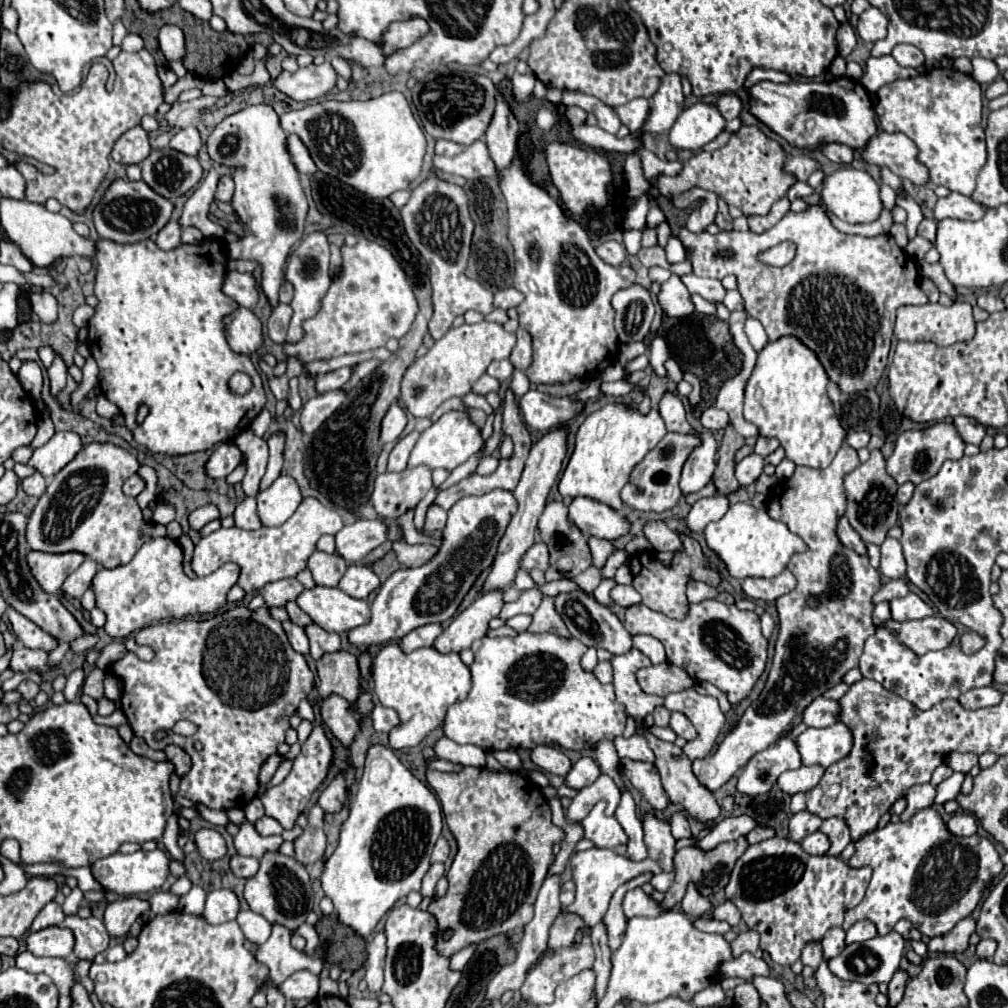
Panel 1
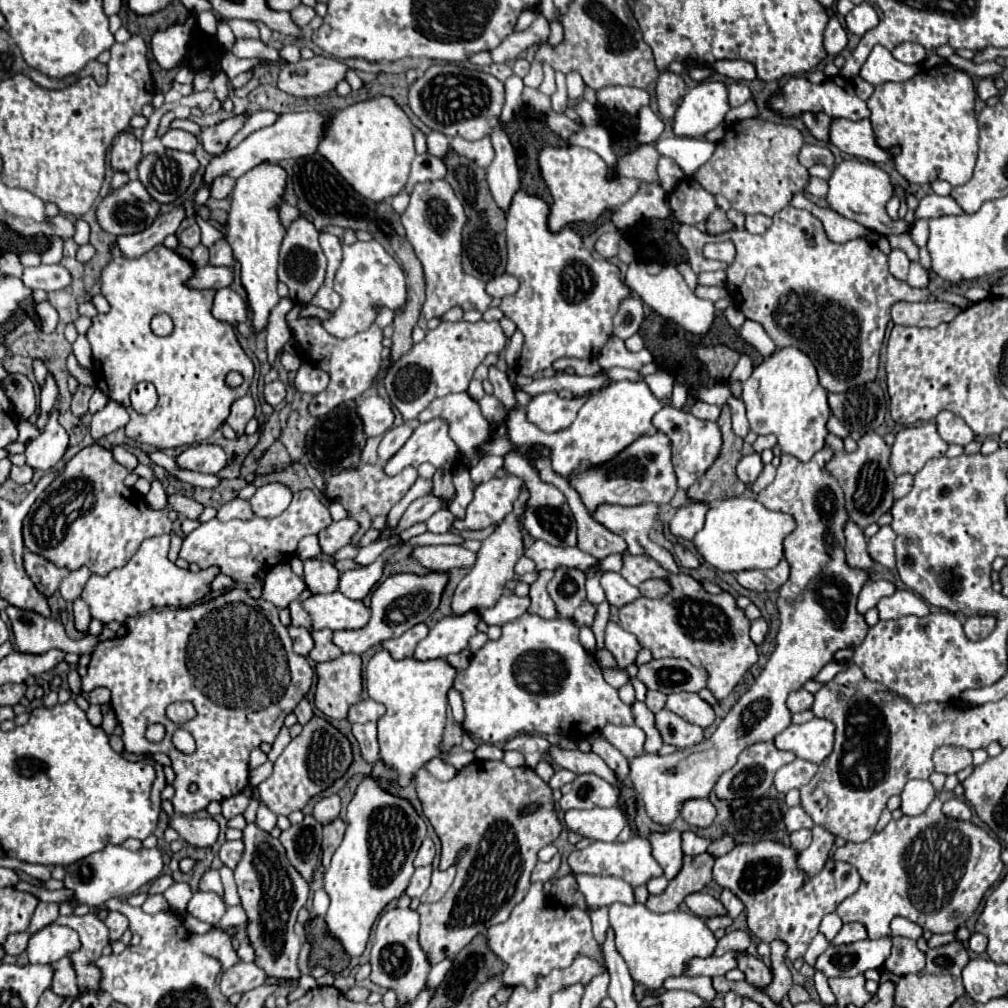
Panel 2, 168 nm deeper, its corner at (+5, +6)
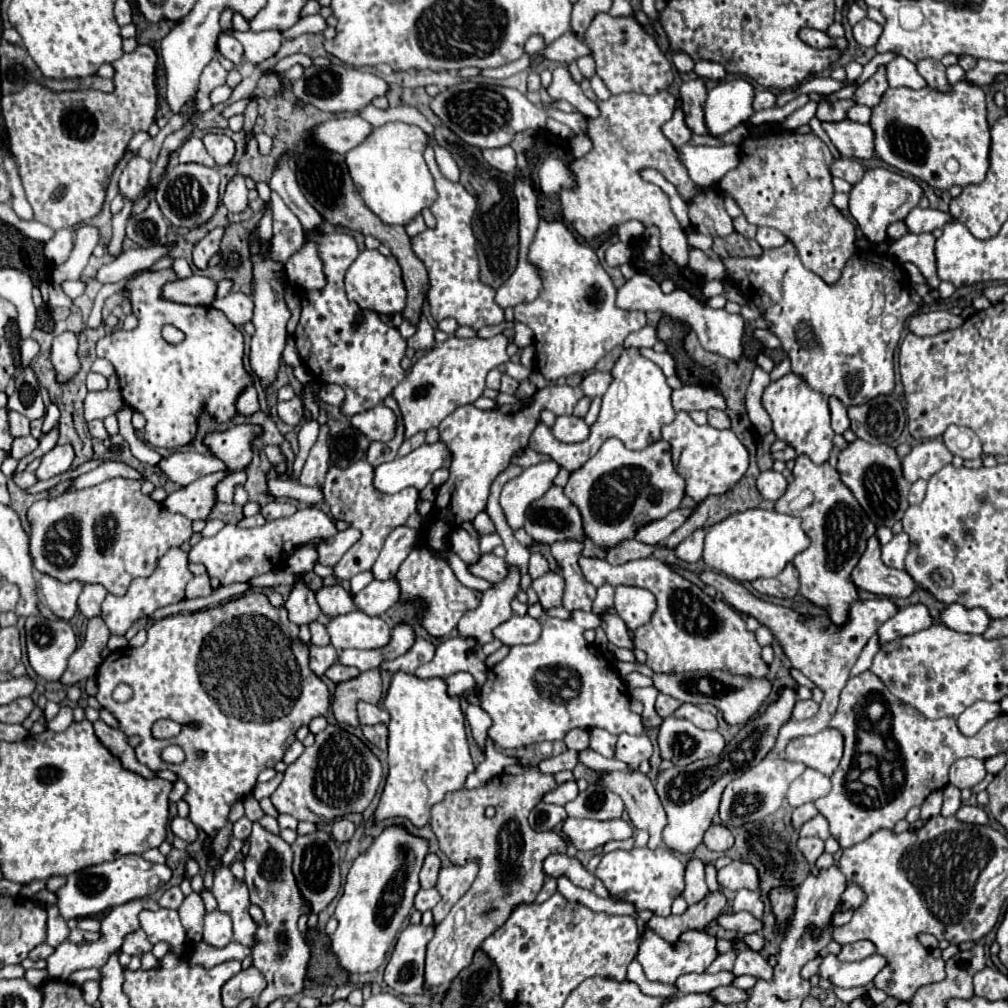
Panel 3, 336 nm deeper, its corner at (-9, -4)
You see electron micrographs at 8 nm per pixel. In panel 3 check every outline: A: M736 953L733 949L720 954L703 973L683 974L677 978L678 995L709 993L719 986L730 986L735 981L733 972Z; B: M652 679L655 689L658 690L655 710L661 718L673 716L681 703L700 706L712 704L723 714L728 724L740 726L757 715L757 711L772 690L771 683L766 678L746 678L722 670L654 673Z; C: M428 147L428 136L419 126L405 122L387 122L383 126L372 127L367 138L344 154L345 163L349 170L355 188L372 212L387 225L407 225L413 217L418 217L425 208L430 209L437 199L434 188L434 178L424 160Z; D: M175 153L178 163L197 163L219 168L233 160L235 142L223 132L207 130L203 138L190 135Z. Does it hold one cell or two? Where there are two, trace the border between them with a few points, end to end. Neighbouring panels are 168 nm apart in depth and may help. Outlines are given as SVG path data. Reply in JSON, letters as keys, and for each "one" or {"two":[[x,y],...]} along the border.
{"A":{"two":[[706,971],[719,971],[732,971]]},"B":{"two":[[658,693],[662,692],[670,695],[681,702]]},"C":"one","D":{"two":[[202,138],[202,144],[216,166]]}}

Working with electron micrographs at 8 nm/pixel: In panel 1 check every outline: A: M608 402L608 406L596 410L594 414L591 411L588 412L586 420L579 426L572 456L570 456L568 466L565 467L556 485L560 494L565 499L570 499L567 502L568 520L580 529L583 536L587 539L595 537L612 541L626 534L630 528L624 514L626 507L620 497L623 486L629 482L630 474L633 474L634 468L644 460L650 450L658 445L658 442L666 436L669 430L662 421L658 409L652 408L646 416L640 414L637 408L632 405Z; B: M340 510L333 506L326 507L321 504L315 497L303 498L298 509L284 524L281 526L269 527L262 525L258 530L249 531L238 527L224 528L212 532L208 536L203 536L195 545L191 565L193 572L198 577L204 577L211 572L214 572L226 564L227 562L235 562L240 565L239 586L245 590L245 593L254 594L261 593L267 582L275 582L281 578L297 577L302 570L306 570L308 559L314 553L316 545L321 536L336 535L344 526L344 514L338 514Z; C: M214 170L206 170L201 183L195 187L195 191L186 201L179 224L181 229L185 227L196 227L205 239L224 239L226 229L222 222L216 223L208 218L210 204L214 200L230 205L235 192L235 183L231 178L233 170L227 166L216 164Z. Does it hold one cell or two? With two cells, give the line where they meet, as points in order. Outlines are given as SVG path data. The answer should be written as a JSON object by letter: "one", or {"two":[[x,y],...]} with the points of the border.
{"A":{"two":[[569,498],[577,495],[591,497],[594,500],[605,503],[611,509],[623,513]]},"B":"one","C":{"two":[[230,175],[223,174],[218,179],[214,192],[215,199]]}}

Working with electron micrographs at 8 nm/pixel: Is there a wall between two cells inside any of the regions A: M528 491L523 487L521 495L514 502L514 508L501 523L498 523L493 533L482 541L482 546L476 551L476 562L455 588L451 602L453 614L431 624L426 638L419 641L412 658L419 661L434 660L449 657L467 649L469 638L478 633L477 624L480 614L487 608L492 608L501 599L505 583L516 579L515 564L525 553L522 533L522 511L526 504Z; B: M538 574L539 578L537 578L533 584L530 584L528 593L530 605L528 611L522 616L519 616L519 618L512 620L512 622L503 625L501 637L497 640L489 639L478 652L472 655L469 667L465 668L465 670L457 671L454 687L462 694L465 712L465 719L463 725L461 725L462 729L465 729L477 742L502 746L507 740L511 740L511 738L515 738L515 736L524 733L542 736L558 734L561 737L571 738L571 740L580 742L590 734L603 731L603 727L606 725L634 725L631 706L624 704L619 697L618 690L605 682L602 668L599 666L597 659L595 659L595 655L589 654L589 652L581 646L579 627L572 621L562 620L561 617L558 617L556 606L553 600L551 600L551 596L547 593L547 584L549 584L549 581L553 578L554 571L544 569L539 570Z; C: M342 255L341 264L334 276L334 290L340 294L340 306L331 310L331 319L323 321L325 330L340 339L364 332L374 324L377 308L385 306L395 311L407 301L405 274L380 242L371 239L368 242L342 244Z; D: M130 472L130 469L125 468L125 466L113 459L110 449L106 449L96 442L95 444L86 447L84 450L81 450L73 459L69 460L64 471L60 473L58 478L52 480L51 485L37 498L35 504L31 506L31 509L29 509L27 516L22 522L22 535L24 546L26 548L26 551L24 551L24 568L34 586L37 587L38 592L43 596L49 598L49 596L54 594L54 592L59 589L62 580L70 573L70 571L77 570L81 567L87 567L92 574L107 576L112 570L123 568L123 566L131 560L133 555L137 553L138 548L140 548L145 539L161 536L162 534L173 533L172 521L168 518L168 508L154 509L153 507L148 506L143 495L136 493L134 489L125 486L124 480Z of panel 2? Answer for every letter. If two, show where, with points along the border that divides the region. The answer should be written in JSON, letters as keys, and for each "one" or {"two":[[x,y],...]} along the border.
{"A":{"two":[[452,615],[466,614],[469,611],[474,611],[479,615]]},"B":{"two":[[528,611],[536,612],[545,618],[557,617]]},"C":"one","D":{"two":[[26,551],[42,555],[54,565],[67,567],[70,570]]}}

